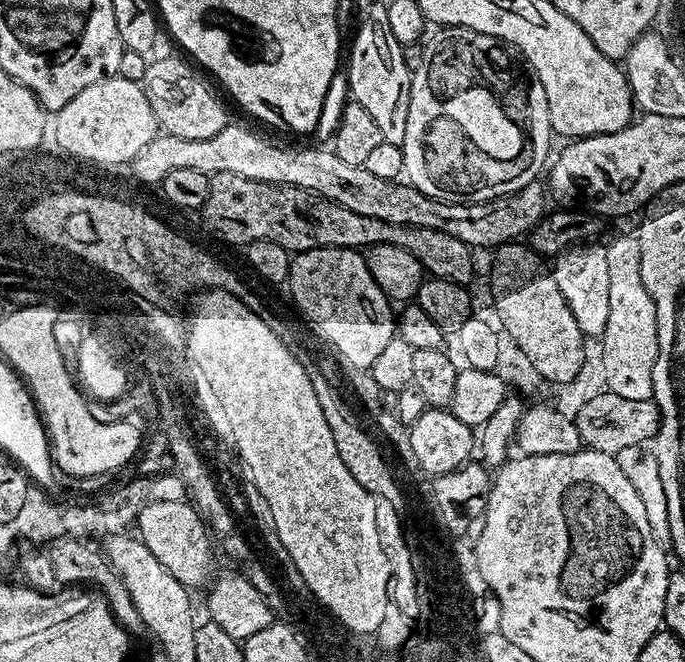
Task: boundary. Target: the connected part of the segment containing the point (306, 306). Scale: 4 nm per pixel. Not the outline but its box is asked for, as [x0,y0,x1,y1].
[291,248,394,369]

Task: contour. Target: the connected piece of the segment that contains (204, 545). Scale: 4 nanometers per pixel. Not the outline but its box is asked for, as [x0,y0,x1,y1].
[134,499,214,590]

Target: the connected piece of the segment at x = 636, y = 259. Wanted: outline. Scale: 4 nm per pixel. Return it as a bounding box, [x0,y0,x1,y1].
[602,235,658,400]

